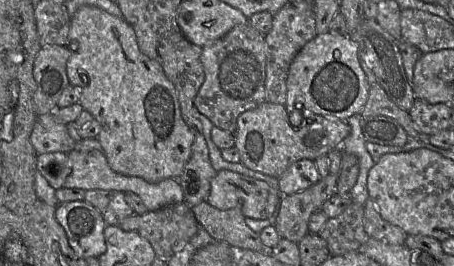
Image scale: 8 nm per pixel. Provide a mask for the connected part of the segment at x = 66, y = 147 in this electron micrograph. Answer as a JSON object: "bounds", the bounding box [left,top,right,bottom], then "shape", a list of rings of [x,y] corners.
{"bounds":[30,113,75,155],"shape":[[[54,113],[37,116],[30,141],[37,155],[52,152],[68,154],[75,145],[68,133],[67,125],[59,122]]]}

